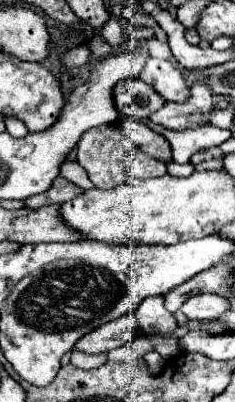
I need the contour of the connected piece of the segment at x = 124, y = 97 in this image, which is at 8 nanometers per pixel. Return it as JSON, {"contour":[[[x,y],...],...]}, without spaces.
{"contour":[[[129,78],[119,82],[113,90],[113,96],[115,96],[117,110],[137,120],[149,118],[153,112],[157,112],[165,104],[165,100],[157,94],[153,86],[145,84],[139,78]]]}

